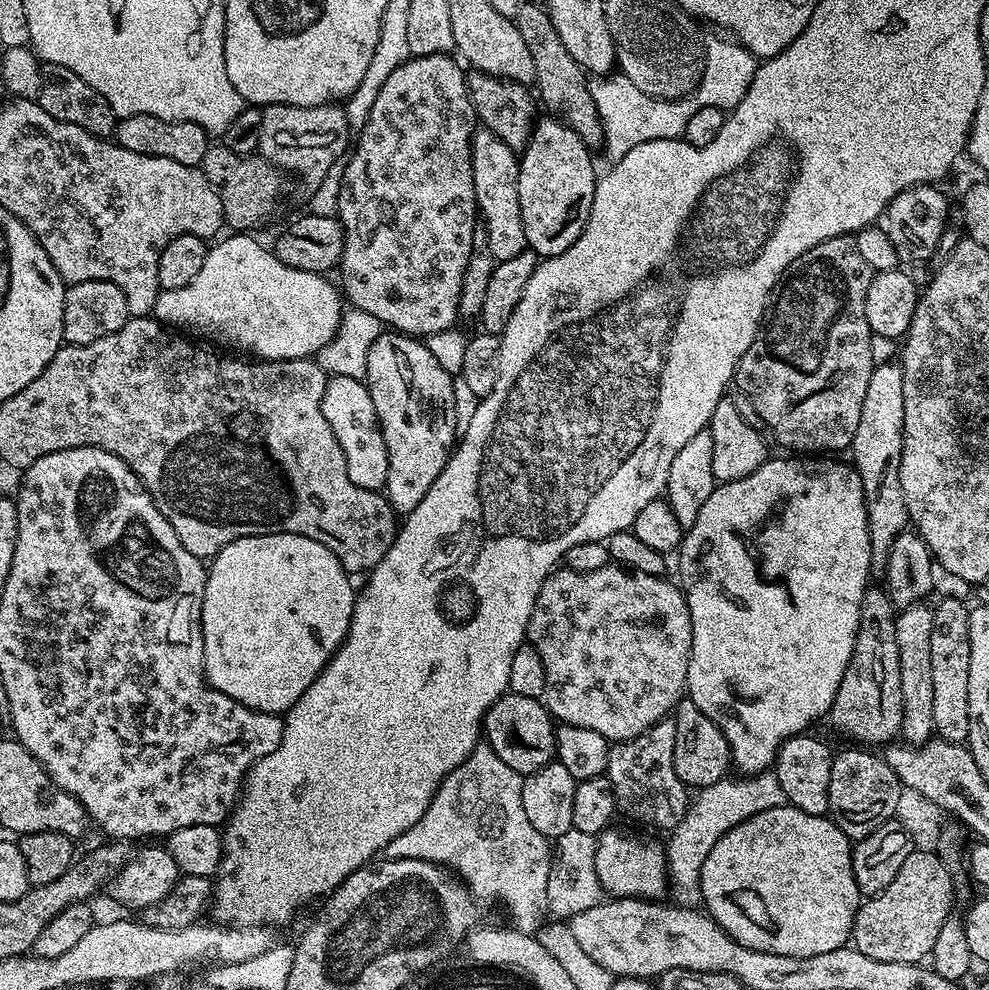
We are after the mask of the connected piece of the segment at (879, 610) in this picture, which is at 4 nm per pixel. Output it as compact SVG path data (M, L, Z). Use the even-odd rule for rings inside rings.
M869 586L862 594L862 602L860 603L860 621L858 622L858 634L854 642L854 654L850 658L850 662L846 666L846 674L842 674L842 682L838 686L838 694L834 694L834 702L830 713L830 721L844 736L849 736L849 741L855 742L860 746L876 746L872 744L887 745L889 742L895 741L900 735L900 727L902 726L902 678L898 670L898 642L894 638L894 626L896 625L897 609L892 607L892 599L880 586Z

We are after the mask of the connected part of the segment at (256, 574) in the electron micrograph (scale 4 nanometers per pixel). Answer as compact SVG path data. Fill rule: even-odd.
M285 532L247 536L230 542L217 556L211 557L206 575L208 581L204 587L202 618L200 619L204 639L204 679L222 694L234 698L234 702L253 708L256 712L287 713L288 709L294 706L294 702L298 702L298 698L306 694L310 682L318 678L320 671L328 665L330 657L344 643L354 610L354 602L358 595L357 589L355 587L352 589L353 577L344 569L337 556L329 548L322 546L322 542L314 542L314 538L302 538L302 534L286 534Z

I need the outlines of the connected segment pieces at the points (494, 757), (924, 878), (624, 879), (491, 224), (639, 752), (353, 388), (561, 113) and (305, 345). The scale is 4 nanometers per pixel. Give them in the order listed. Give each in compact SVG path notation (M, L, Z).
M481 742L477 744L476 749L470 754L470 758L466 758L466 762L462 762L462 766L458 766L449 776L444 778L443 782L438 786L438 790L434 794L426 814L422 814L422 818L418 818L418 822L414 822L414 826L410 826L410 830L406 830L406 834L398 834L398 838L394 838L394 842L386 845L383 855L390 860L408 858L425 860L431 864L439 864L451 870L459 877L464 887L472 893L477 901L485 900L488 904L501 904L508 911L509 918L512 919L509 920L511 927L515 928L517 932L536 934L545 925L550 916L548 899L546 898L546 882L550 882L550 866L552 865L554 852L550 847L549 837L538 834L538 830L534 830L534 826L530 826L529 820L526 819L526 810L522 810L523 785L524 777L519 772L510 770L510 766L506 766L506 762L502 762L502 758L498 758L498 754L494 754L494 750L487 742Z
M914 850L910 858L902 862L902 870L898 870L894 882L861 903L854 918L851 943L862 954L878 962L911 964L931 957L938 933L953 915L953 869L935 851L932 852Z
M609 826L600 833L596 845L594 866L601 889L609 897L634 896L637 898L660 898L669 891L668 854L663 843L643 840L628 832L619 832L616 826Z
M477 130L472 134L472 173L478 216L486 226L490 250L497 261L522 254L526 250L526 234L522 230L522 210L518 206L520 161L517 153L492 132Z
M674 719L659 720L650 730L638 734L638 738L613 743L608 750L607 778L614 790L616 811L622 817L641 824L644 828L677 828L682 822L690 803L690 789L674 774Z
M345 376L331 377L322 398L322 414L326 414L326 422L330 422L330 430L334 430L336 447L346 454L346 466L354 486L380 492L387 485L390 462L367 383Z
M526 2L514 19L518 26L518 34L522 34L530 54L534 54L534 88L538 93L539 103L549 104L556 111L553 113L568 124L570 130L574 130L574 134L582 138L588 149L599 149L604 142L604 131L602 118L598 118L598 106L594 106L589 77L580 64L574 62L574 58L570 58L570 50L562 46L562 38L558 38L558 30L554 30L554 22L548 17L547 11L541 5L539 8L532 2Z
M228 235L232 236L226 237L221 244L213 243L209 247L206 262L202 262L202 270L198 270L198 274L194 274L186 286L161 290L151 315L173 329L187 330L189 333L201 332L208 340L237 344L244 351L241 353L262 360L302 360L315 357L322 346L326 346L326 342L336 337L336 332L340 329L342 296L337 285L332 285L327 275L286 266L286 262L279 260L271 247L263 248L252 237L255 235Z

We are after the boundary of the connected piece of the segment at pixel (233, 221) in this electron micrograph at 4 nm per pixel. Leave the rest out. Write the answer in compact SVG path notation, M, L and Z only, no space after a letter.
M216 142L206 150L202 171L222 202L224 223L229 229L256 230L252 228L266 223L275 214L285 177L271 160L265 160L259 154L234 154L234 150L230 150L223 142Z

